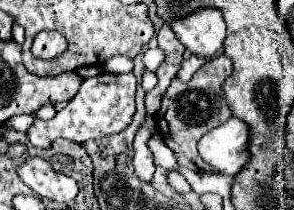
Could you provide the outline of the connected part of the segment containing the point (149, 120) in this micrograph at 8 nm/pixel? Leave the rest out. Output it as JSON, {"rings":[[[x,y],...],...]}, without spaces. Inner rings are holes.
{"rings":[[[153,116],[145,118],[145,124],[139,128],[137,136],[135,136],[135,158],[133,158],[133,166],[135,166],[135,174],[145,180],[151,182],[153,174],[155,174],[155,162],[153,162],[153,152],[149,150],[147,142],[151,138],[151,128],[155,126]]]}

